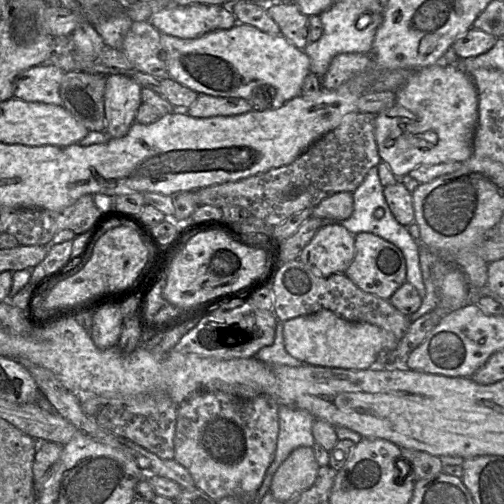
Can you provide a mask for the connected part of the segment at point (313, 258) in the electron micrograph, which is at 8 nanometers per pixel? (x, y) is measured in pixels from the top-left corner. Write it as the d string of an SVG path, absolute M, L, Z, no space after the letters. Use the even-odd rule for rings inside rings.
M323 225L300 252L298 259L322 277L344 273L355 256L355 236L344 226Z

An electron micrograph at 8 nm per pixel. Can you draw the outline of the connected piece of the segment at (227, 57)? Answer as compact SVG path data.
M237 22L230 29L217 29L198 38L183 39L161 33L168 75L198 94L237 97L251 103L252 96L264 98L269 109L279 108L301 94L305 77L310 71L310 59L303 49L296 47L282 34L272 35L250 24Z

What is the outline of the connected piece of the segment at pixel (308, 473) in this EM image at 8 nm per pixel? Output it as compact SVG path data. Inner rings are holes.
M298 447L276 470L269 491L278 502L285 503L314 484L319 468L313 448Z

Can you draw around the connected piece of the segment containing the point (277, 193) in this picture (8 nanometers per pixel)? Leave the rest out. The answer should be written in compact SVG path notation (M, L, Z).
M371 113L346 114L335 129L311 144L292 163L234 182L200 188L195 191L197 205L240 206L274 227L335 193L353 193L369 170L381 162L375 139L375 117Z

